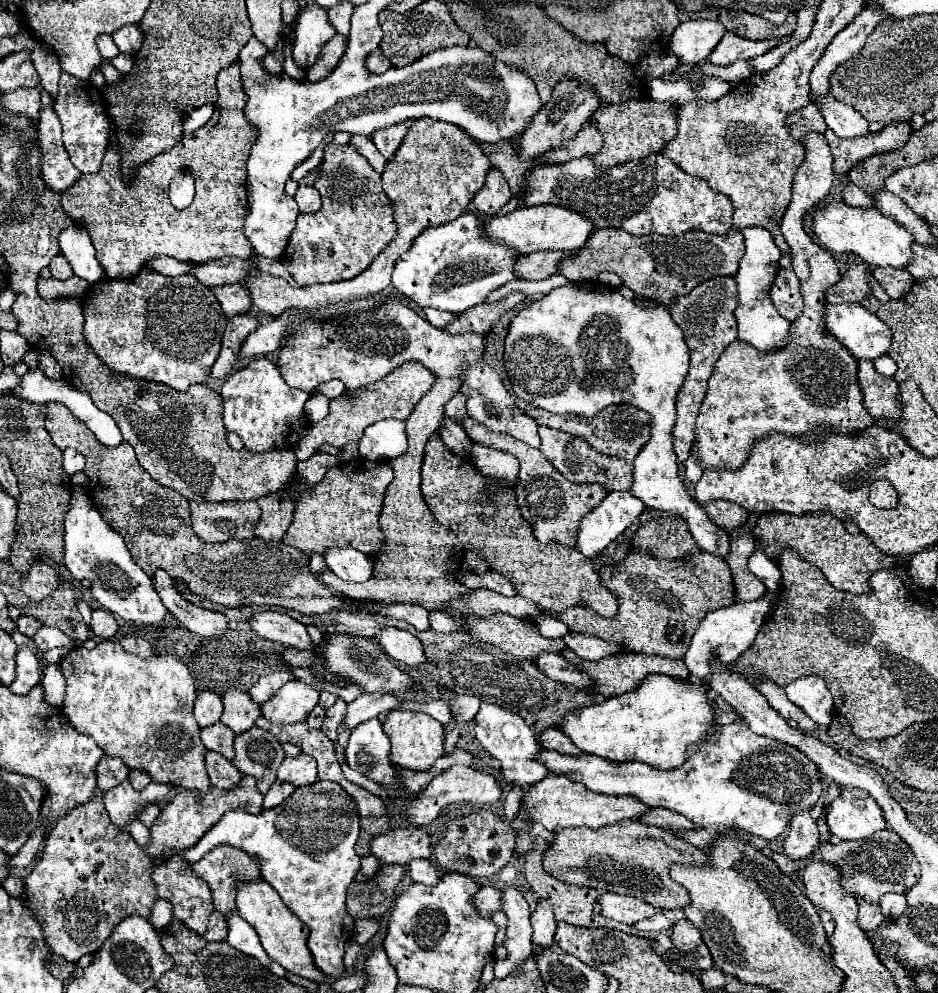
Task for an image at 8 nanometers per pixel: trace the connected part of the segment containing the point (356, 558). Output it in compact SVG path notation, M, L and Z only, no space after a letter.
M328 548L324 562L336 576L348 582L366 582L372 574L372 558L354 548Z

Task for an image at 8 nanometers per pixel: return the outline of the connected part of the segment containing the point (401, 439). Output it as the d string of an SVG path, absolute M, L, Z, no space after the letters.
M390 418L368 426L368 430L358 440L360 456L366 460L388 460L392 456L404 454L406 432L404 422Z

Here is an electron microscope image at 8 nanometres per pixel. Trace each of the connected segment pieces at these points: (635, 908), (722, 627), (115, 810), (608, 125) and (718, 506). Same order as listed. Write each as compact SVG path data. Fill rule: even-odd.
M608 892L600 896L600 908L604 916L626 924L636 924L654 914L662 914L662 908L656 908L636 896L620 896L620 894L608 894Z
M764 596L760 600L740 602L740 604L732 604L732 606L708 612L708 616L700 622L700 628L694 634L694 642L684 654L684 664L688 666L690 676L696 680L704 680L710 672L708 664L712 654L718 654L722 662L732 664L754 642L766 614L768 614L768 600L764 600Z
M126 780L124 784L104 792L104 808L110 814L110 820L120 830L128 830L128 826L138 820L138 814L152 804L164 806L162 802L170 794L174 784L158 784L150 782L142 792L134 790L132 784Z
M628 100L624 104L608 104L598 108L596 114L592 114L592 120L596 120L596 128L604 136L604 148L600 154L592 156L602 168L612 168L628 160L658 154L662 146L676 136L676 106L668 102Z
M712 502L712 504L706 504L704 508L706 508L708 516L712 518L712 522L726 532L744 524L748 518L748 512L732 502Z

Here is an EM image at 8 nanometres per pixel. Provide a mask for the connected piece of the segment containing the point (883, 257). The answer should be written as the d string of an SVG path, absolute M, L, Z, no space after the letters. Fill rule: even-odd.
M830 202L828 206L816 208L812 230L818 236L820 244L826 246L830 252L854 252L870 266L906 268L914 256L914 238L892 218L884 216L878 210L854 208L844 202Z

